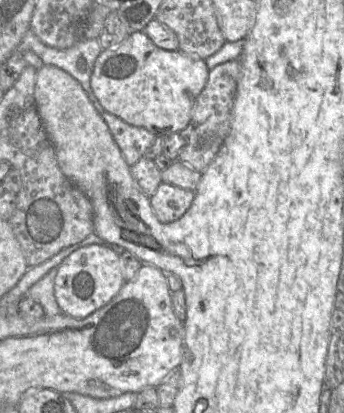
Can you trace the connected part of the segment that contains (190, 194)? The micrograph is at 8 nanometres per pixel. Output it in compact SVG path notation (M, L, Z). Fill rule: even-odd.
M160 183L150 197L150 203L158 220L170 223L180 219L190 208L195 192L178 186Z

